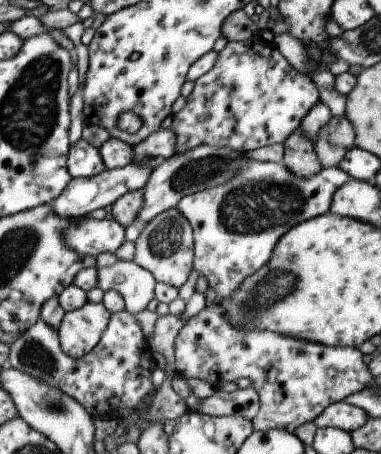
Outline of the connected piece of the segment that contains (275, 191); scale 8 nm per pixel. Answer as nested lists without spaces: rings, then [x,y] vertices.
[[[250,161],[248,165],[242,165],[236,175],[232,175],[226,183],[211,185],[182,197],[176,203],[175,209],[182,213],[191,228],[193,269],[205,278],[208,291],[214,292],[217,299],[228,299],[246,277],[268,263],[274,245],[288,229],[329,212],[334,191],[348,181],[351,178],[338,166],[321,168],[310,177],[298,177],[281,163]]]

